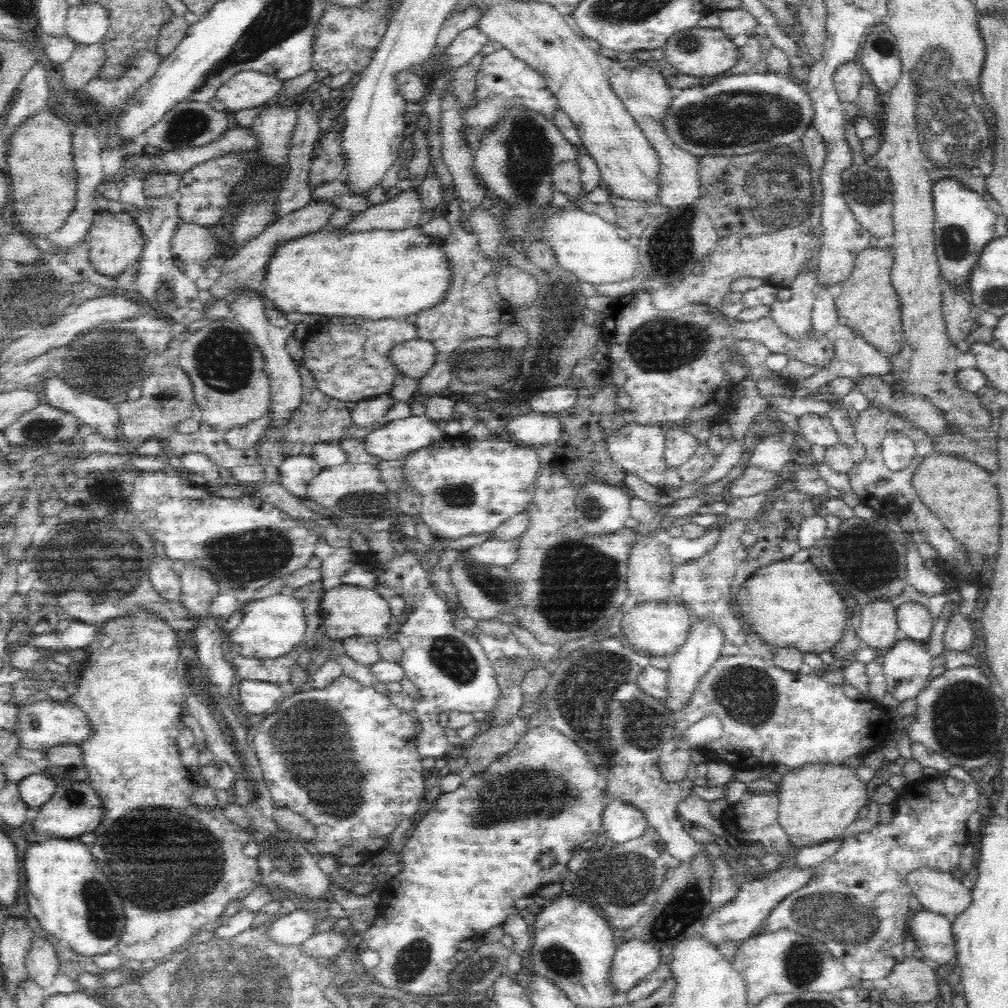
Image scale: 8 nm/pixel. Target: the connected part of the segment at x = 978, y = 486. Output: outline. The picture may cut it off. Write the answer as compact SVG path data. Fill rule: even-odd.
M932 450L916 468L911 483L924 506L940 519L954 539L966 546L969 554L978 553L989 558L998 552L998 546L1000 546L1000 498L998 498L996 484L990 482L988 471L982 470L980 466L968 460L957 458L954 453Z

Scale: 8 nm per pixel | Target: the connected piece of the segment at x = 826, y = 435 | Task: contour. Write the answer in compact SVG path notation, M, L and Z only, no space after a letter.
M804 414L798 417L798 432L806 442L815 446L828 448L838 441L838 433L834 430L827 415Z

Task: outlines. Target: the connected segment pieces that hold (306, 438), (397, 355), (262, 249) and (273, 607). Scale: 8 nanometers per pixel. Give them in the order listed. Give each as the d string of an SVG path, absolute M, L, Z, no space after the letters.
M302 362L297 364L297 370L302 380L302 402L296 408L296 412L292 412L285 420L283 433L279 440L281 444L284 444L281 446L281 454L286 457L298 456L304 444L310 444L310 448L320 442L340 445L347 431L353 432L356 429L351 419L351 411L346 408L345 403L324 395L318 389L311 371Z
M413 339L394 346L388 359L401 376L420 380L436 364L436 347L428 340Z
M313 201L304 206L304 208L299 208L294 212L286 214L284 218L277 218L258 238L253 238L248 244L243 246L243 248L234 252L231 258L219 262L220 276L218 276L218 280L208 288L211 296L216 298L216 300L220 300L236 289L252 289L256 291L260 282L264 280L266 266L268 266L268 262L270 262L274 250L276 250L282 242L286 242L286 240L294 240L294 238L300 238L300 236L306 236L306 234L323 230L324 226L328 224L328 219L337 209L337 206L333 202Z
M274 594L248 604L242 622L226 635L232 655L271 659L288 654L304 641L307 628L302 603L292 595Z

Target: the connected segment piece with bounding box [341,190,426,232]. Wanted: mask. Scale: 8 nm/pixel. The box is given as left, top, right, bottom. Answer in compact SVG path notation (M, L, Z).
M416 190L402 191L396 198L356 213L354 218L341 228L349 232L366 232L416 227L420 225L420 218L424 214L426 212L423 210L420 193Z

